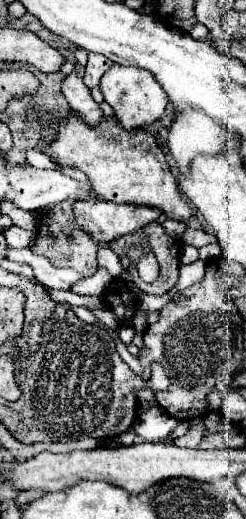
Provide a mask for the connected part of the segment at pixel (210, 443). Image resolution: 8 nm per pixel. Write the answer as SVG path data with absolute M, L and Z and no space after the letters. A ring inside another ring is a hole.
M209 434L209 436L205 436L205 438L201 440L199 448L201 448L201 450L215 450L215 448L225 448L225 444L223 444L221 434Z

